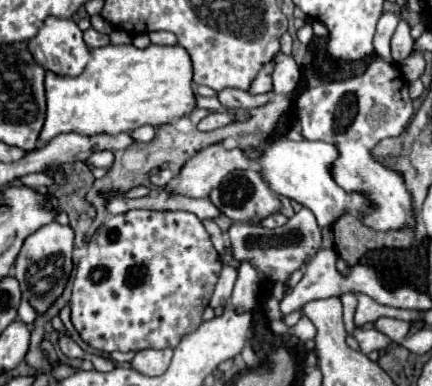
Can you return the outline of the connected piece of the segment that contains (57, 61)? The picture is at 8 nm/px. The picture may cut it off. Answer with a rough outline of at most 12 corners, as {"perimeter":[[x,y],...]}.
{"perimeter":[[48,17],[28,41],[44,71],[80,75],[90,57],[74,19]]}

